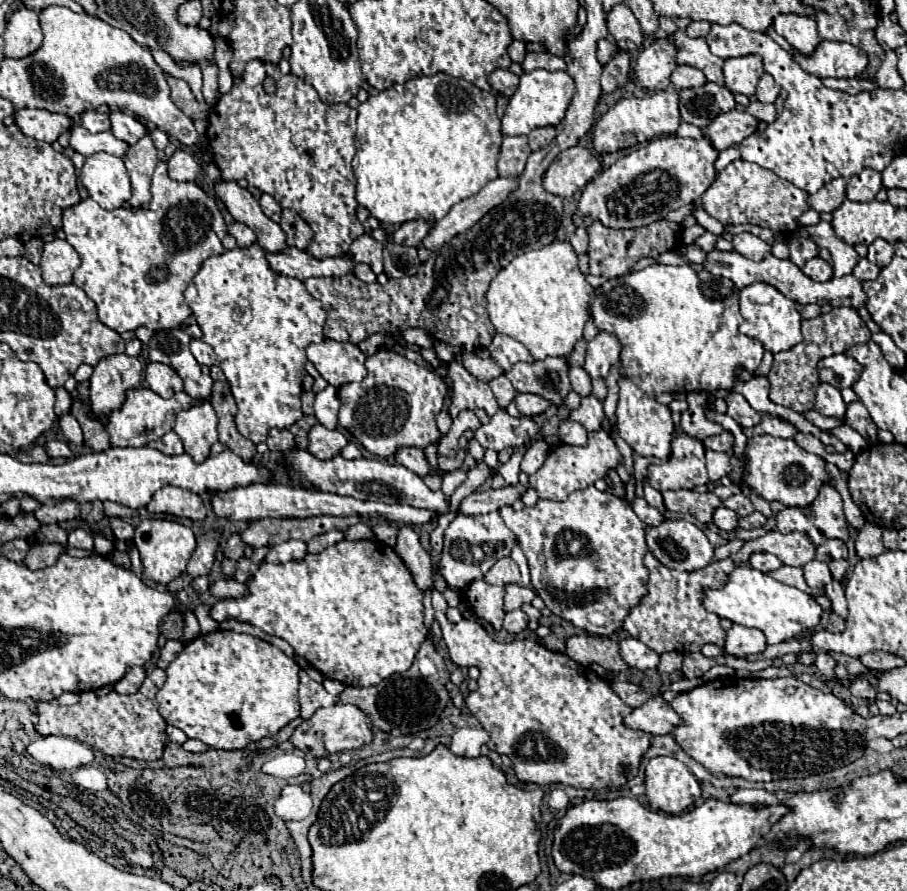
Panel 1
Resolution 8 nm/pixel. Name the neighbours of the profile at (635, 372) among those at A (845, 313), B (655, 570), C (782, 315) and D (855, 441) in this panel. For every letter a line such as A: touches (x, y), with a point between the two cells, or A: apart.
A: touches (775, 402)
B: apart
C: touches (743, 322)
D: touches (837, 438)

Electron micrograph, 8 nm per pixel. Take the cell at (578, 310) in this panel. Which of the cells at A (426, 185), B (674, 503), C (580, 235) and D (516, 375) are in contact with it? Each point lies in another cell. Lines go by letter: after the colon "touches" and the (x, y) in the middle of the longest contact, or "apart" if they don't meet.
A: apart
B: apart
C: touches (571, 245)
D: touches (549, 356)

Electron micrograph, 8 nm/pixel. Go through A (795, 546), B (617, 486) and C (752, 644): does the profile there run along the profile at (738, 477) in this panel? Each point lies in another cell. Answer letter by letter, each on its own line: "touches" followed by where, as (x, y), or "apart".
A: apart
B: apart
C: apart

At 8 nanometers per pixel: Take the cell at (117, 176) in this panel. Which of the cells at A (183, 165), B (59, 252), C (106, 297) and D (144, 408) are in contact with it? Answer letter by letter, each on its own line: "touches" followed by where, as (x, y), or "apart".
A: apart
B: apart
C: touches (105, 208)
D: apart

